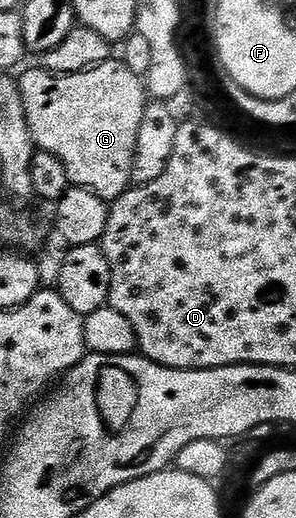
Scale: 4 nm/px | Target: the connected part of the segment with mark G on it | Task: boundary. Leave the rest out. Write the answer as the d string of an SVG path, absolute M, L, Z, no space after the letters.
M108 61L72 75L53 75L42 69L27 71L18 76L17 88L32 143L61 163L71 187L85 189L104 201L113 201L128 191L131 154L145 106L145 87L140 76L129 73L122 61Z

